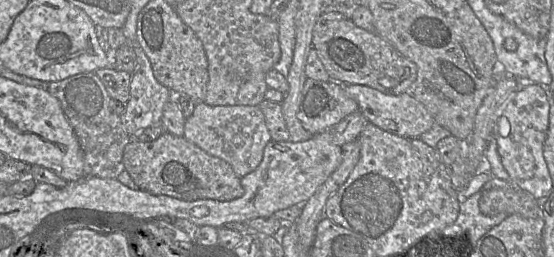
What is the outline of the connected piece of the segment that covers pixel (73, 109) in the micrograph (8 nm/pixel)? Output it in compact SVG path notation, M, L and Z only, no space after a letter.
M84 72L51 82L47 91L59 100L79 141L85 177L117 179L125 170L123 154L131 136L124 129L120 116L111 109L111 97L96 72Z

